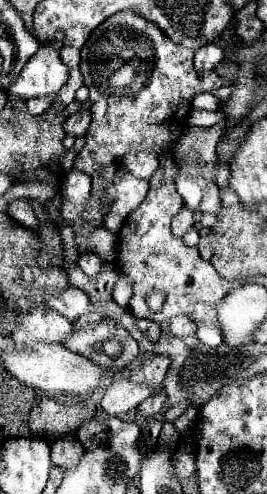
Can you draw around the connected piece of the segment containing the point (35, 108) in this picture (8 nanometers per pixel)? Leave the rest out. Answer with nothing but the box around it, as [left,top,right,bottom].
[26,97,54,115]

